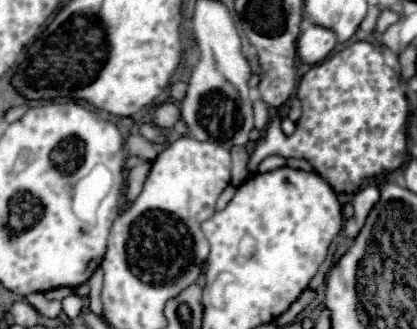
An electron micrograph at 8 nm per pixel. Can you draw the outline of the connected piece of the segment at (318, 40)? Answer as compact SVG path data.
M311 24L303 34L299 36L297 42L297 52L299 58L307 64L317 64L329 56L329 52L335 48L335 32L317 24Z

